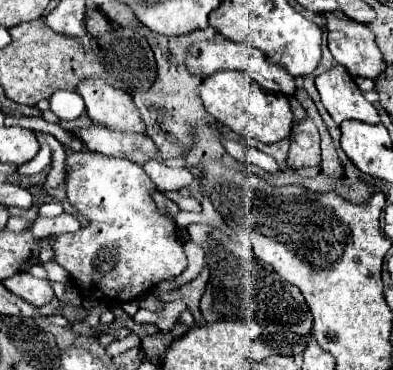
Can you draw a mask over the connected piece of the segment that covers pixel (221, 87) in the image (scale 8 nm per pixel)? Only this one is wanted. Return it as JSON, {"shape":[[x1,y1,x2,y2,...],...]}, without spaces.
{"shape":[[225,70,219,74,211,74,209,78,205,78,199,84,197,92,199,92,199,98,205,106,205,110,215,120,219,120,223,126,231,128,244,139,257,138,261,142,273,144,273,142,287,138,291,132,293,112,291,112,291,104,289,104,287,96,269,92,269,90,257,86,257,82,253,82,247,74,241,74,239,70,235,70,235,72]]}

